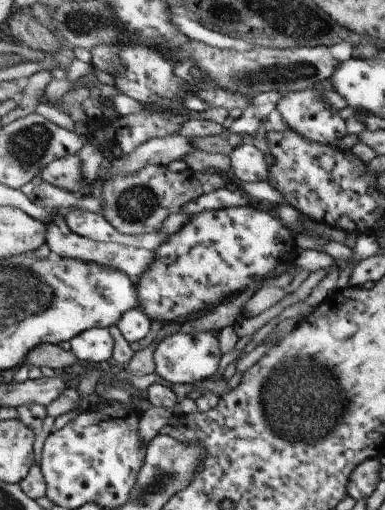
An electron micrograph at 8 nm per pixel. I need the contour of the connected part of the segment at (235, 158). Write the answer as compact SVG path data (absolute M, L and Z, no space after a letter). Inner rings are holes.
M241 145L230 155L234 179L240 182L267 182L271 167L265 160L265 151L251 145Z

